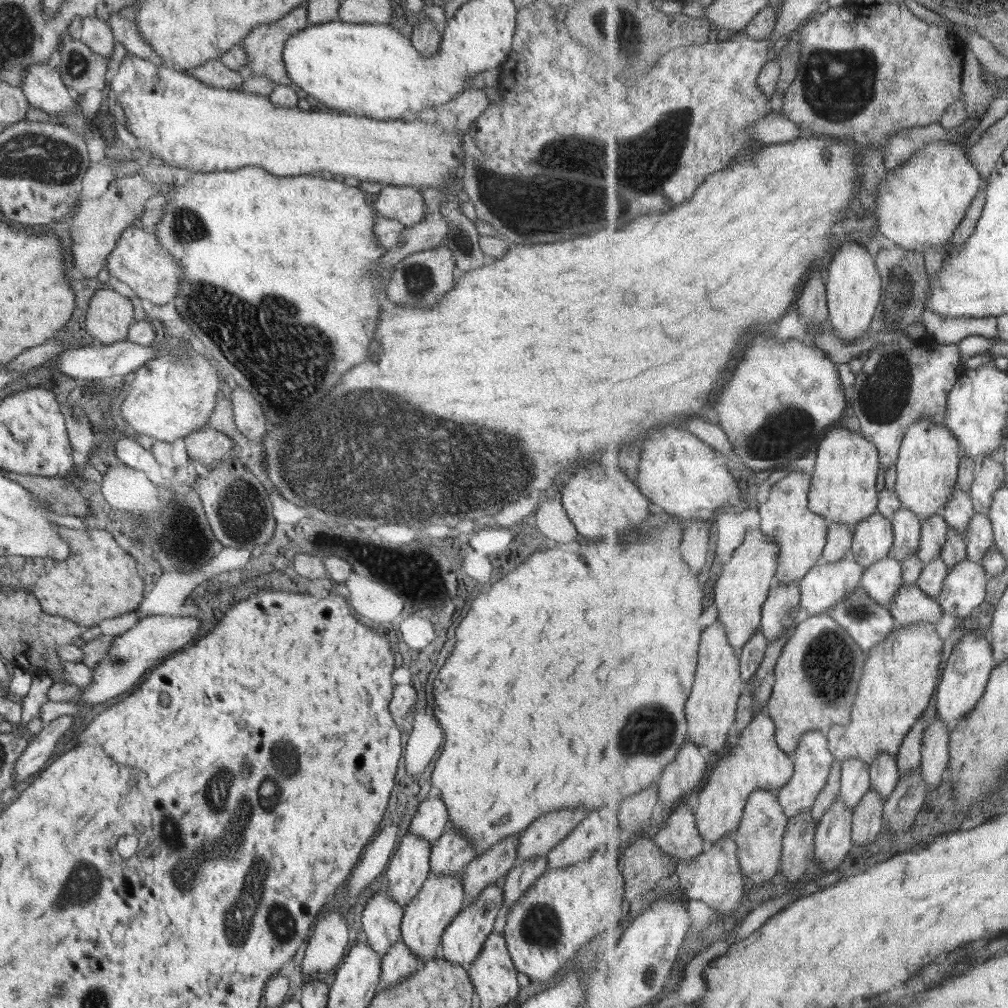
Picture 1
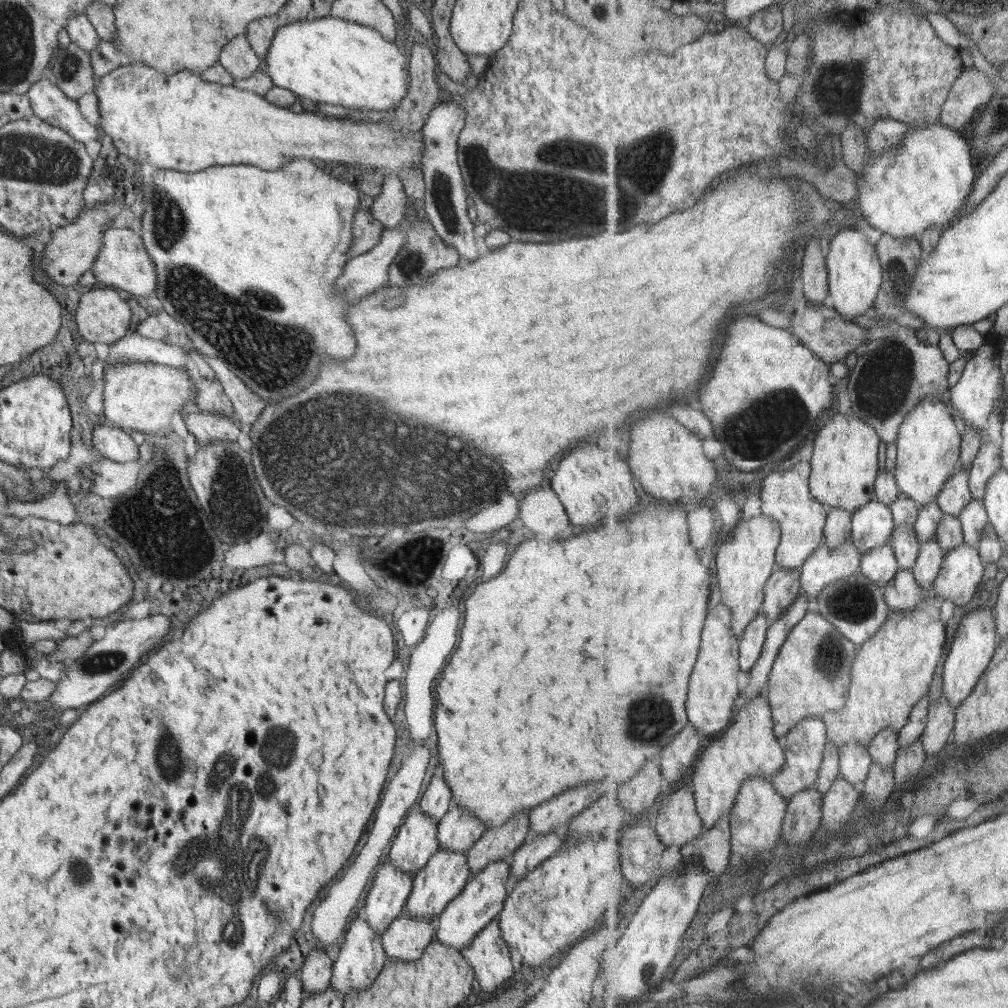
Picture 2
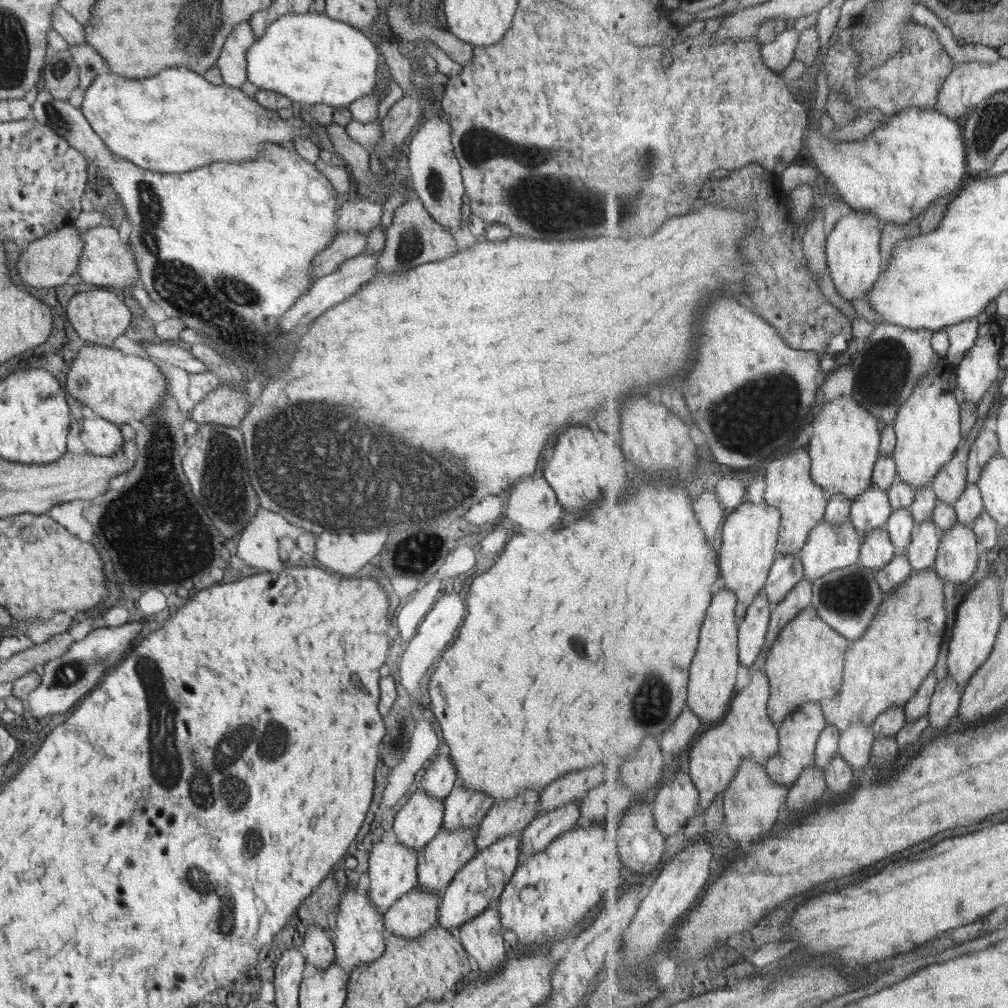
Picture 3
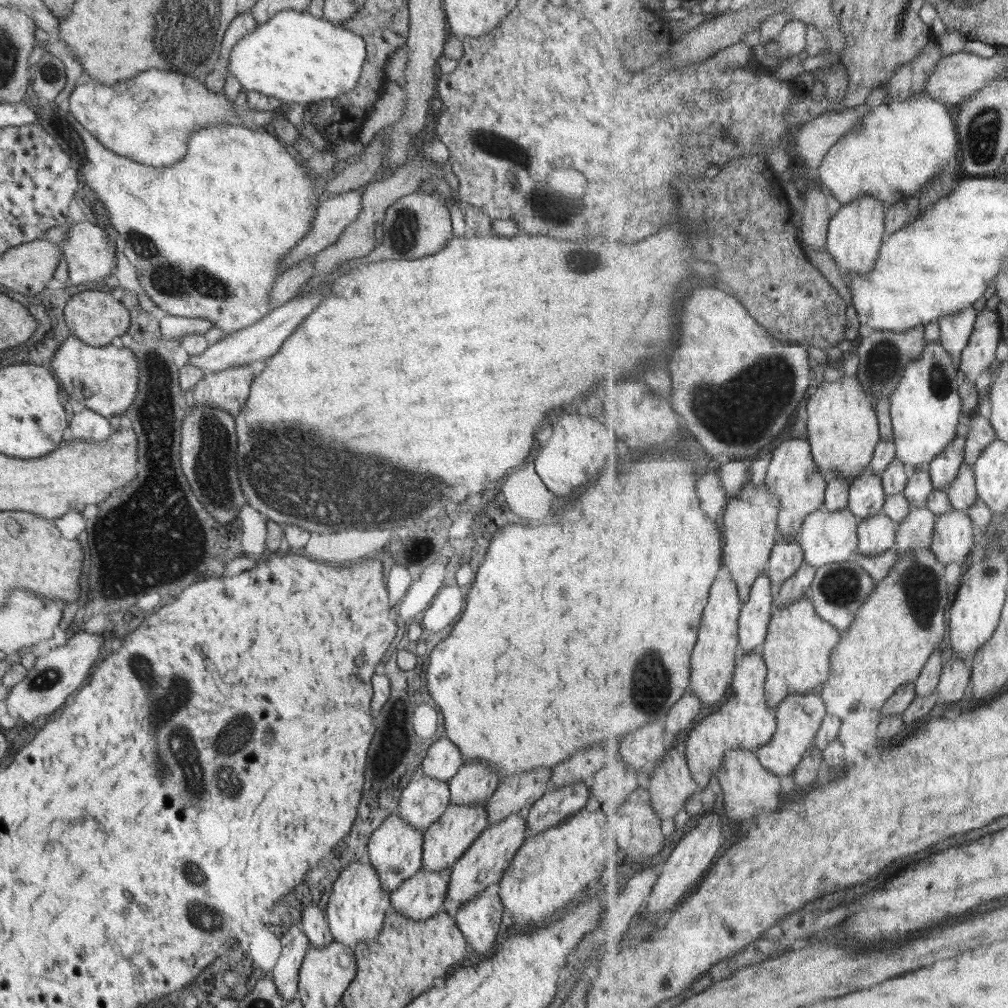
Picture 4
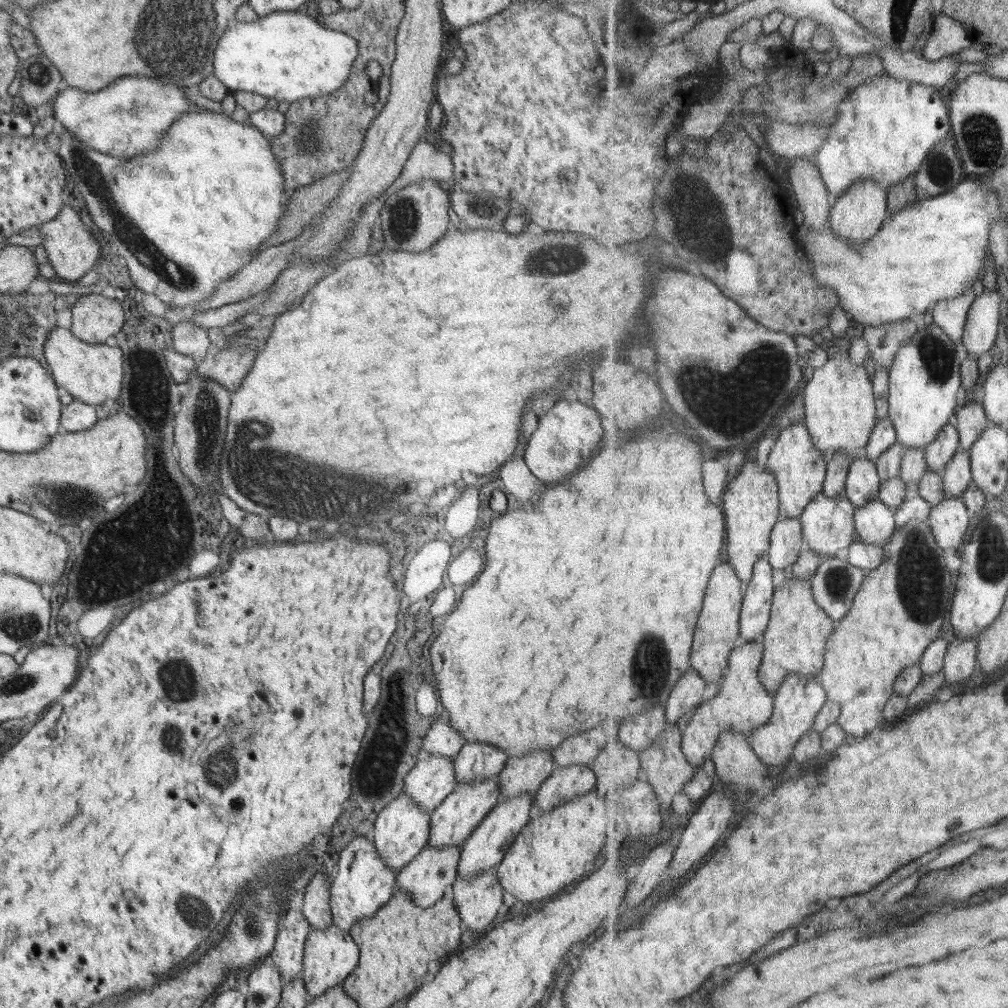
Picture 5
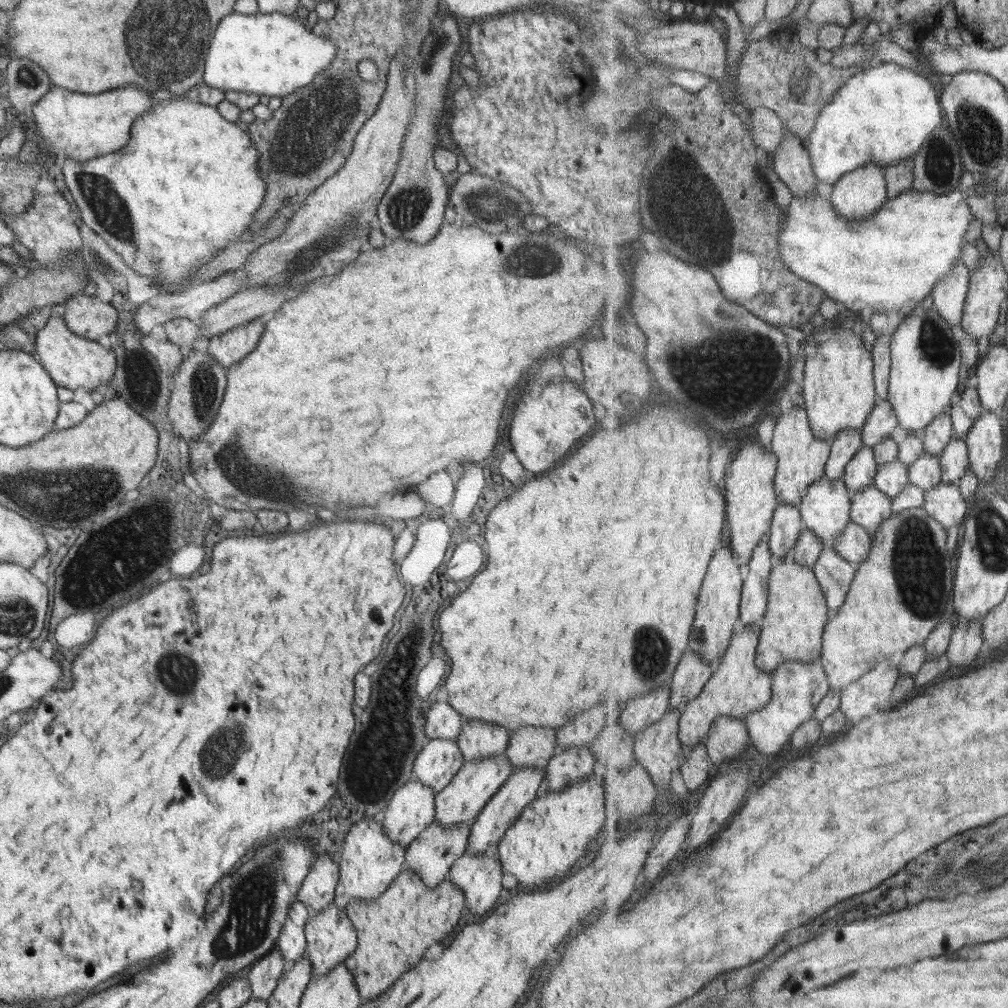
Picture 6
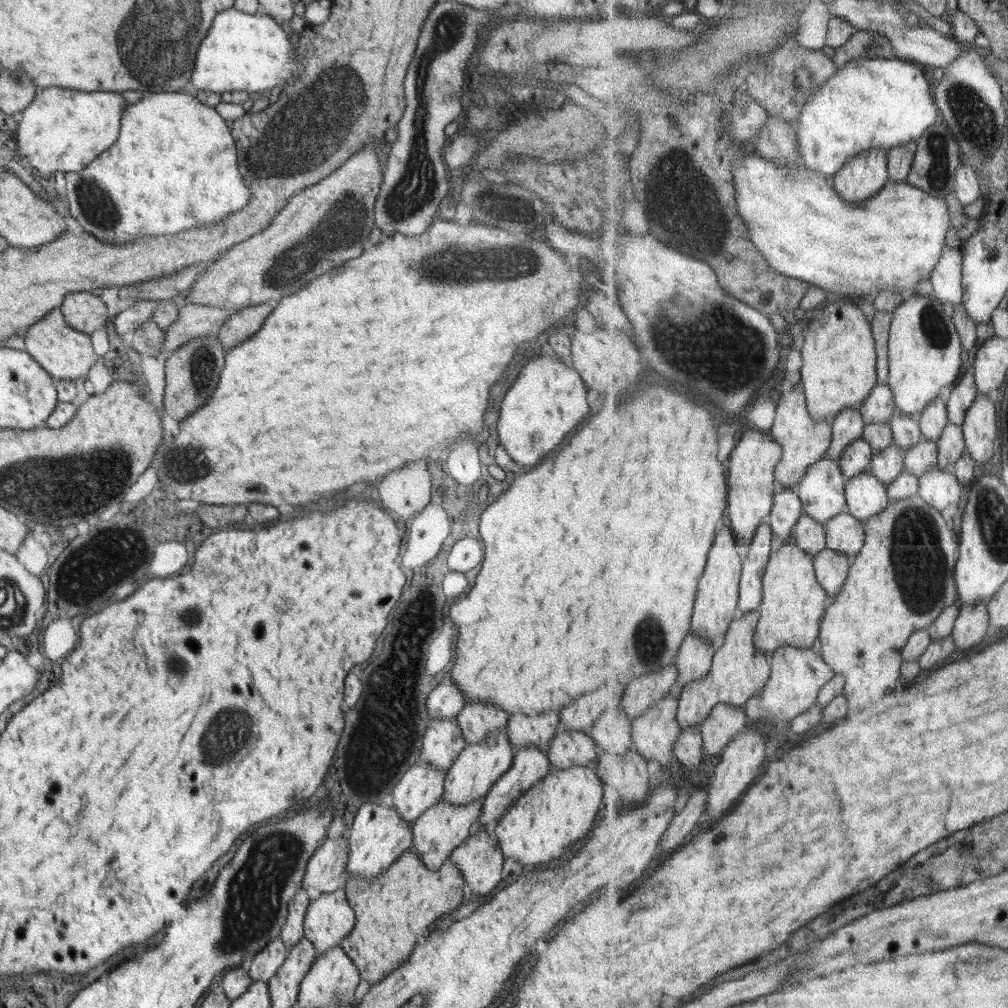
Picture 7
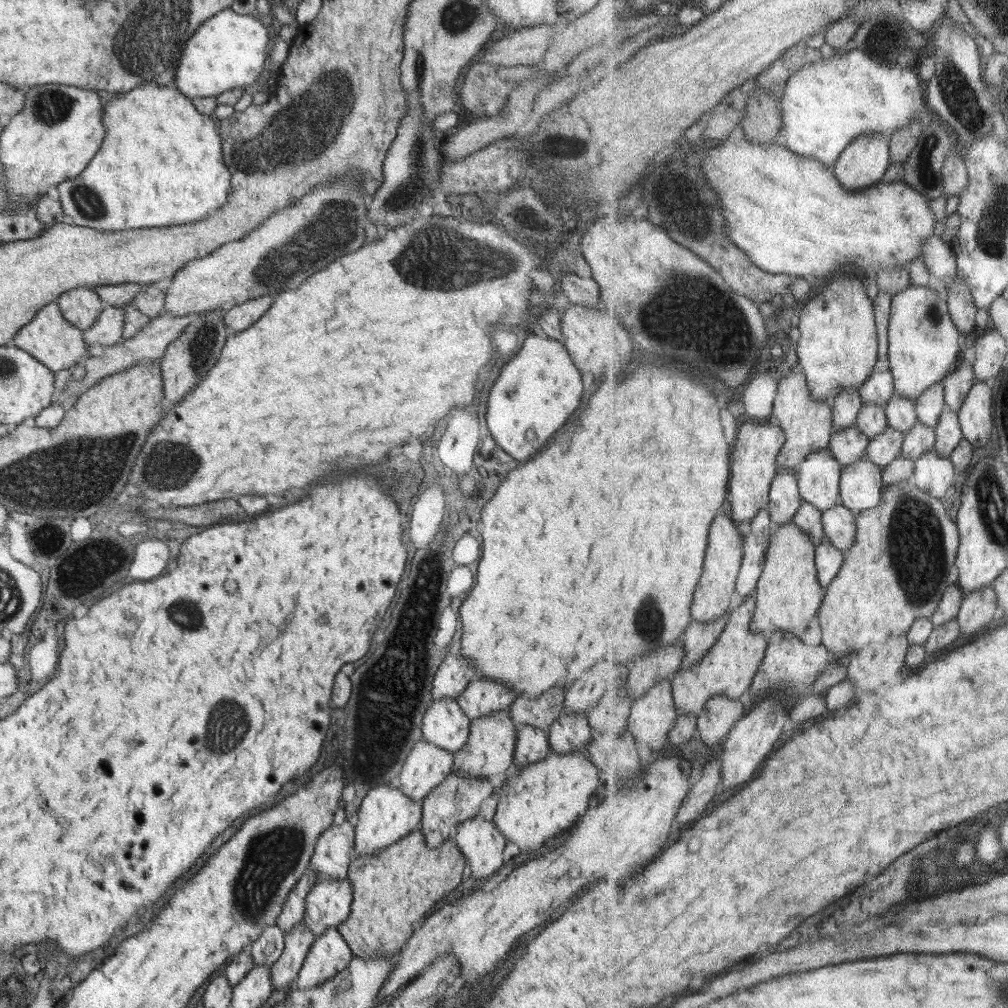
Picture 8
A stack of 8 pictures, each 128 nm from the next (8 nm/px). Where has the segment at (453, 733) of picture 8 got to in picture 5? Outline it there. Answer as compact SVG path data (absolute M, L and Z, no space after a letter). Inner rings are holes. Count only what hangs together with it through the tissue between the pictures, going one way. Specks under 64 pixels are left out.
M426 754L404 778L403 792L428 813L436 809L456 786L454 763L450 757Z

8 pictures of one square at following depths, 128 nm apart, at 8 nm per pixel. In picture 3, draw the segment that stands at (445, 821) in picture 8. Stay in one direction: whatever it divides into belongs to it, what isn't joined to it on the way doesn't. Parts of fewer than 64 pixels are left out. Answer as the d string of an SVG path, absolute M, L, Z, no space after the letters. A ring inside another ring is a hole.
M416 887L398 898L384 913L386 935L396 934L413 940L438 922L442 892Z

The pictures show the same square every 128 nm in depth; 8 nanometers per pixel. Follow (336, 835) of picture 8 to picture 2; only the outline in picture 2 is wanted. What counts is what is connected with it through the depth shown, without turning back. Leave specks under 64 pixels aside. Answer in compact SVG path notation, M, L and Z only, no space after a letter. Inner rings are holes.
M310 950L301 967L300 980L306 994L319 994L331 984L334 961L324 950Z

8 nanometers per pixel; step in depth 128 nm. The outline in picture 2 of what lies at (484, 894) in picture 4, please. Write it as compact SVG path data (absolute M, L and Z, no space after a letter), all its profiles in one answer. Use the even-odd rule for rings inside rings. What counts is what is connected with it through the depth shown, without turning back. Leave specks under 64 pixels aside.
M495 918L460 951L484 991L481 996L490 996L513 980L516 972L510 962L510 951Z

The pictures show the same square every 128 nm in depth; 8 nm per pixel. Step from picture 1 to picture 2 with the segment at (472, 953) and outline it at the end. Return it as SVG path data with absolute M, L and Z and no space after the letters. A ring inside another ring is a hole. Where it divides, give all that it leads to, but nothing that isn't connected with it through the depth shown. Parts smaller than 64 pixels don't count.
M498 859L484 866L480 874L468 877L464 889L444 907L436 920L436 936L440 943L462 950L484 929L503 909L506 898L506 882L510 880L510 859Z

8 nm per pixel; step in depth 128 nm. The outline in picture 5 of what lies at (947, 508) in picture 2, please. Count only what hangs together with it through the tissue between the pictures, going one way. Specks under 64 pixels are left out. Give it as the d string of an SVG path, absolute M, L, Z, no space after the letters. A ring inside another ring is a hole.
M952 422L952 424L948 425L948 428L940 433L936 443L932 443L926 450L931 467L930 470L939 472L939 474L945 473L948 464L954 460L957 452L966 450L963 446L962 434L957 427L957 423Z

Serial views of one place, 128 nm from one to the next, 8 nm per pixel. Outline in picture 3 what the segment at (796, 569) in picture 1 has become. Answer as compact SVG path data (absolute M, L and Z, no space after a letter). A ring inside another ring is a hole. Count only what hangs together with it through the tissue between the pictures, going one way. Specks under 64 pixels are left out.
M808 447L798 448L786 454L786 456L771 462L766 470L768 480L768 491L766 494L767 502L776 508L780 508L783 513L783 536L781 549L786 553L801 554L804 546L808 545L812 531L816 529L824 520L827 519L827 511L832 501L833 494L824 489L813 476L813 457Z

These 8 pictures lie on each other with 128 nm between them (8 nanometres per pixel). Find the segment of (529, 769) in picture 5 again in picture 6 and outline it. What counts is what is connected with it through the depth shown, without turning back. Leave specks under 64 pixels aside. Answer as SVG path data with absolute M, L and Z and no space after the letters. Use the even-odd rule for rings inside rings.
M522 726L516 729L509 739L504 755L510 759L513 769L530 765L545 769L550 757L558 750L556 734L552 728Z

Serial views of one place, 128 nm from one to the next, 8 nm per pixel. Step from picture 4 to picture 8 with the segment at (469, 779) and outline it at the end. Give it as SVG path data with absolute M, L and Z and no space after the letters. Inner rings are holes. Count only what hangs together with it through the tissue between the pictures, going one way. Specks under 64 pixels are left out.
M478 675L458 696L458 705L472 722L478 717L484 717L484 715L502 711L502 709L509 710L514 702L514 694L516 691L512 687L506 687L504 683L494 681L490 677Z

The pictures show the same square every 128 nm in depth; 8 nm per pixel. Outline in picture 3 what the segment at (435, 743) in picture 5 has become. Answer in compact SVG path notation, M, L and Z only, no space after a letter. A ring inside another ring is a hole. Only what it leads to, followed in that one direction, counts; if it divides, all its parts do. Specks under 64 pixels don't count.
M448 754L438 756L428 766L422 780L420 780L420 786L424 788L428 795L442 800L450 794L456 784L458 784L456 765L452 763L452 759Z

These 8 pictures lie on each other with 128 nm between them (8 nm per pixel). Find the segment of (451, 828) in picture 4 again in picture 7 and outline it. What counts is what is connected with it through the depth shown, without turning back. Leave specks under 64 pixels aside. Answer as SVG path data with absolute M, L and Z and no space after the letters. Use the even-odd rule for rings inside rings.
M504 727L497 732L490 732L480 743L467 744L446 773L441 798L452 805L464 805L485 797L492 785L510 769L515 753Z

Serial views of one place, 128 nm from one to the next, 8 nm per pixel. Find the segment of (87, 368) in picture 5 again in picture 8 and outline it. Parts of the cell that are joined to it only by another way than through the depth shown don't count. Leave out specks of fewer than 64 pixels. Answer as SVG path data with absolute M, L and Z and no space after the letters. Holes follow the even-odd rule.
M57 303L46 304L42 309L37 310L32 321L20 328L13 339L16 347L31 354L53 373L70 369L70 366L76 364L76 362L83 363L83 356L86 356L86 358L91 356L90 349L84 342L84 331L71 325L63 317Z

